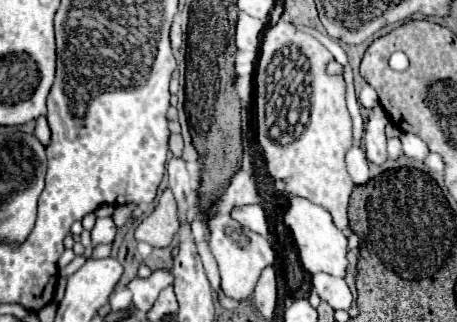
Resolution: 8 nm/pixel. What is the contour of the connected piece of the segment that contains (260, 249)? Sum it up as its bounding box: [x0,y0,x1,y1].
[206,169,274,301]

